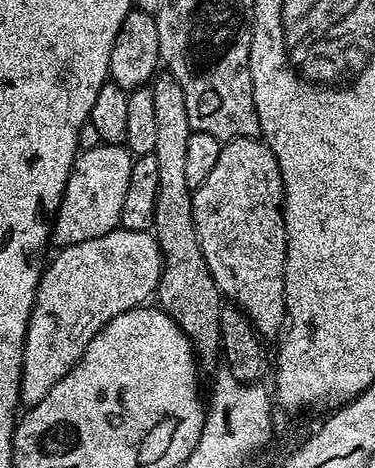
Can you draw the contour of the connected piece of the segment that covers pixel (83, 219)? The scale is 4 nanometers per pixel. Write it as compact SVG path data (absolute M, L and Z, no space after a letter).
M104 143L94 146L88 151L86 148L71 167L59 212L53 220L53 239L59 242L60 248L101 237L119 227L133 156L123 145Z

